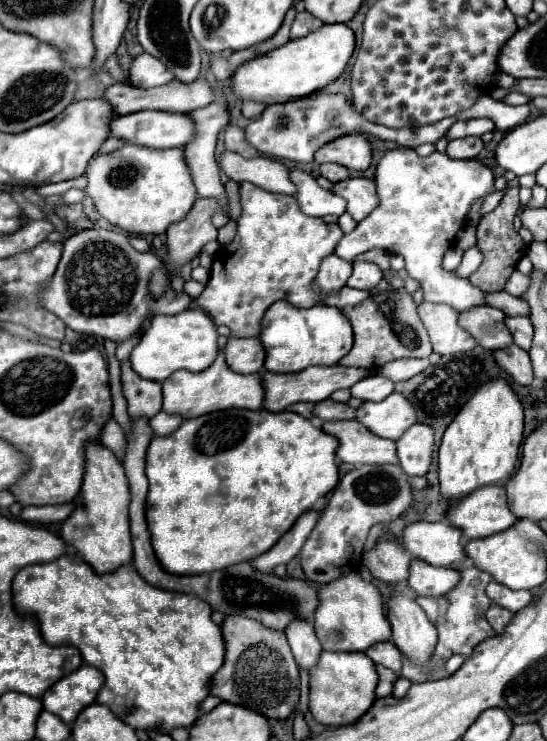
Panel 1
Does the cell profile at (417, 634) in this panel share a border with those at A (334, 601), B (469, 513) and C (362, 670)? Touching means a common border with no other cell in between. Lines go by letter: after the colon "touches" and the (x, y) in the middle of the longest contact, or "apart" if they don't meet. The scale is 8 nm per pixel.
A: touches (389, 625)
B: apart
C: apart

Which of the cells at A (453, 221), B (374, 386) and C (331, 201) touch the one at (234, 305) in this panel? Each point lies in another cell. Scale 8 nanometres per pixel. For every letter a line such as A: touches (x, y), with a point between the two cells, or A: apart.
A: touches (337, 243)
B: apart
C: touches (301, 210)

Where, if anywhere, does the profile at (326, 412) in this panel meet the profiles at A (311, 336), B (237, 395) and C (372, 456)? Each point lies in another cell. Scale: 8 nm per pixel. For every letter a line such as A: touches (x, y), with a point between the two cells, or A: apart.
A: apart
B: apart
C: touches (336, 420)

